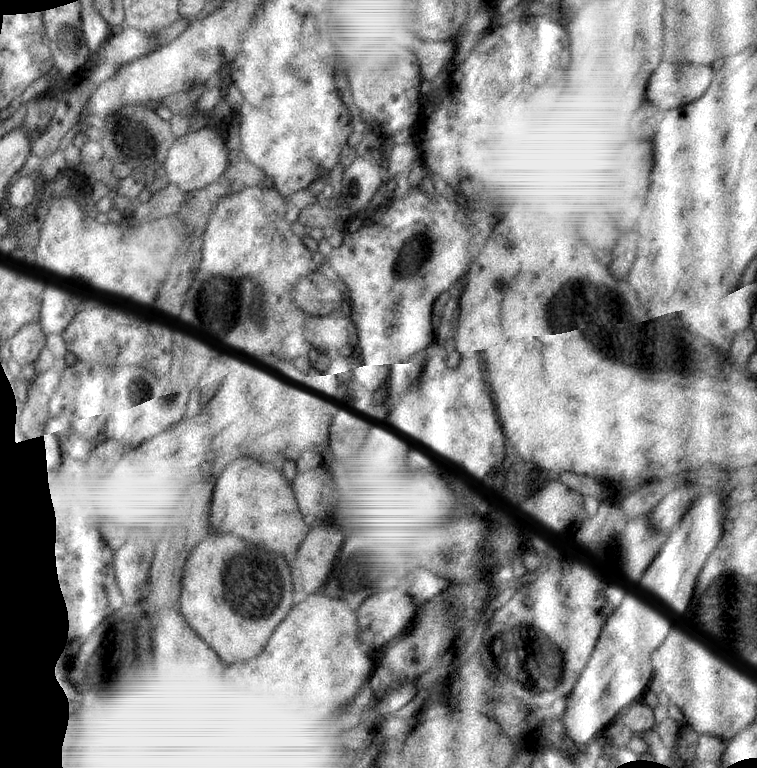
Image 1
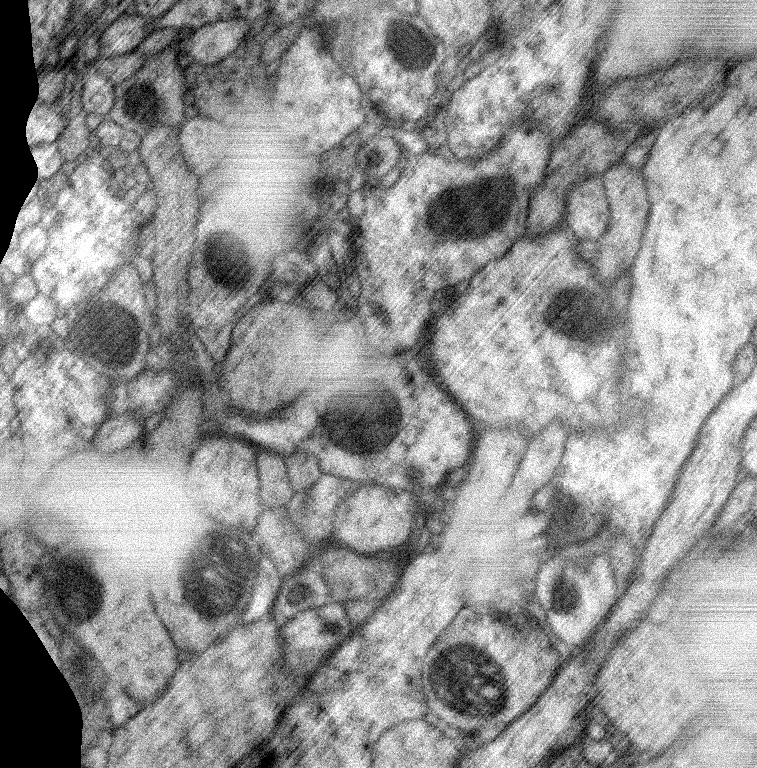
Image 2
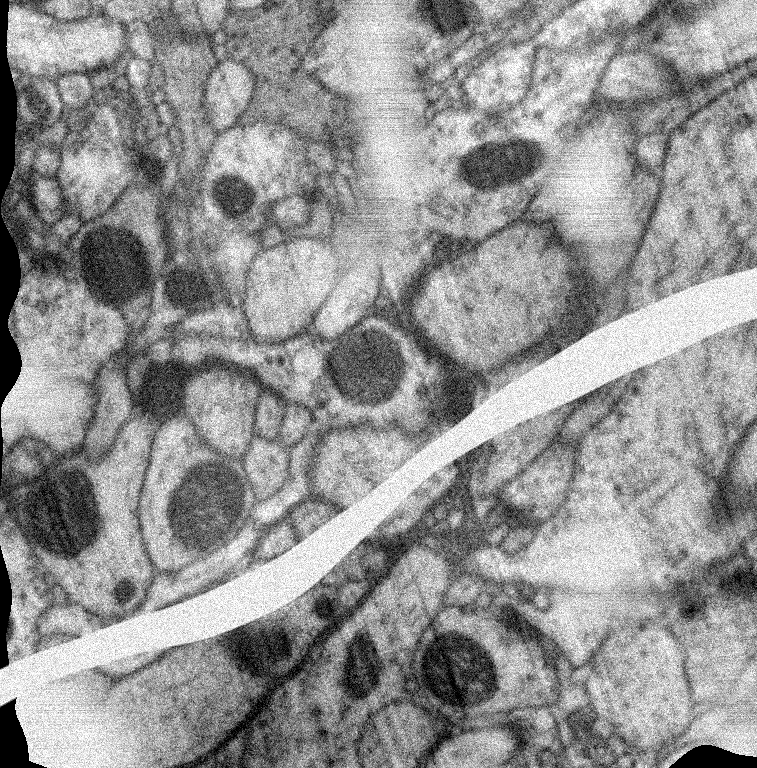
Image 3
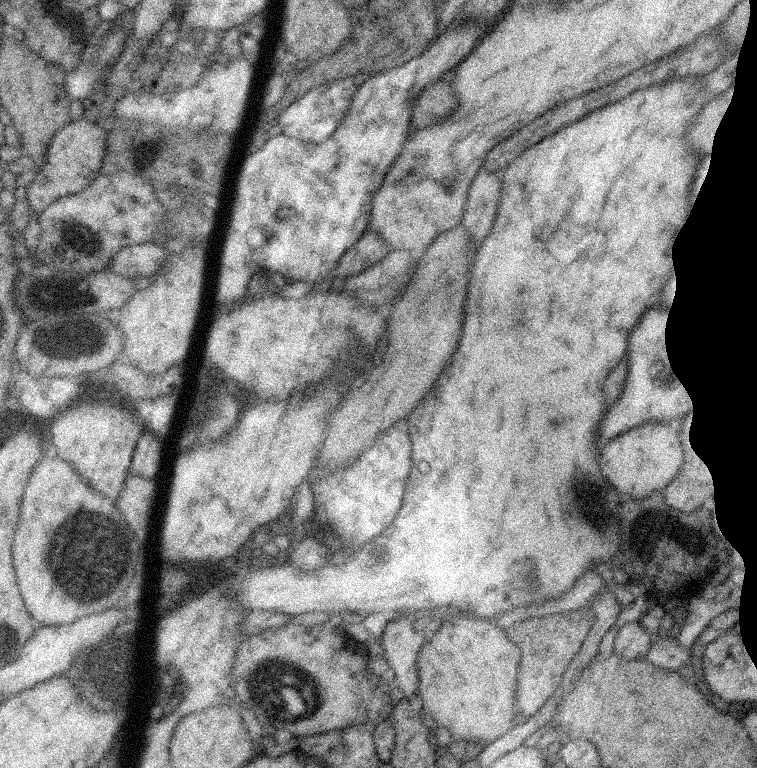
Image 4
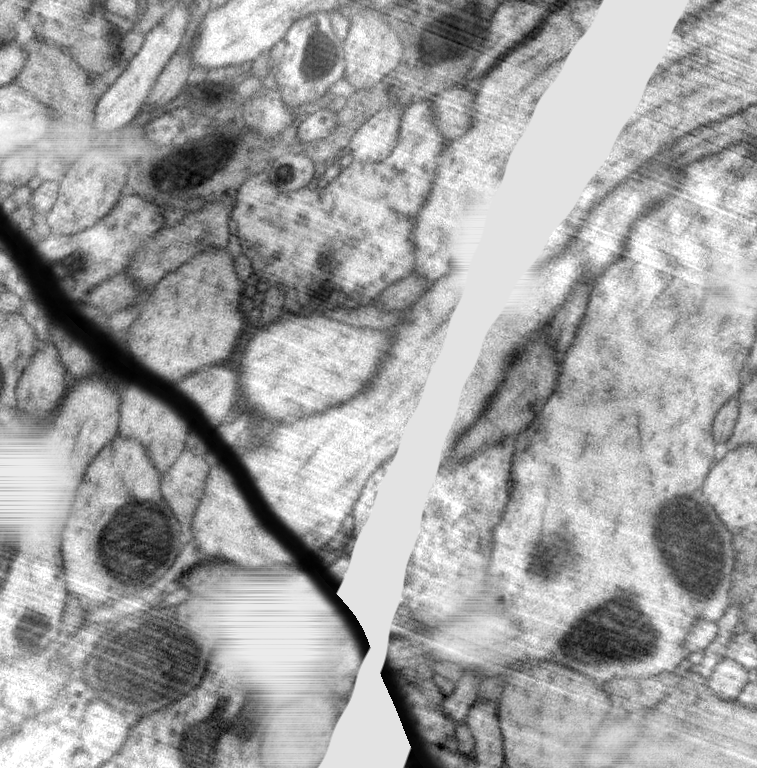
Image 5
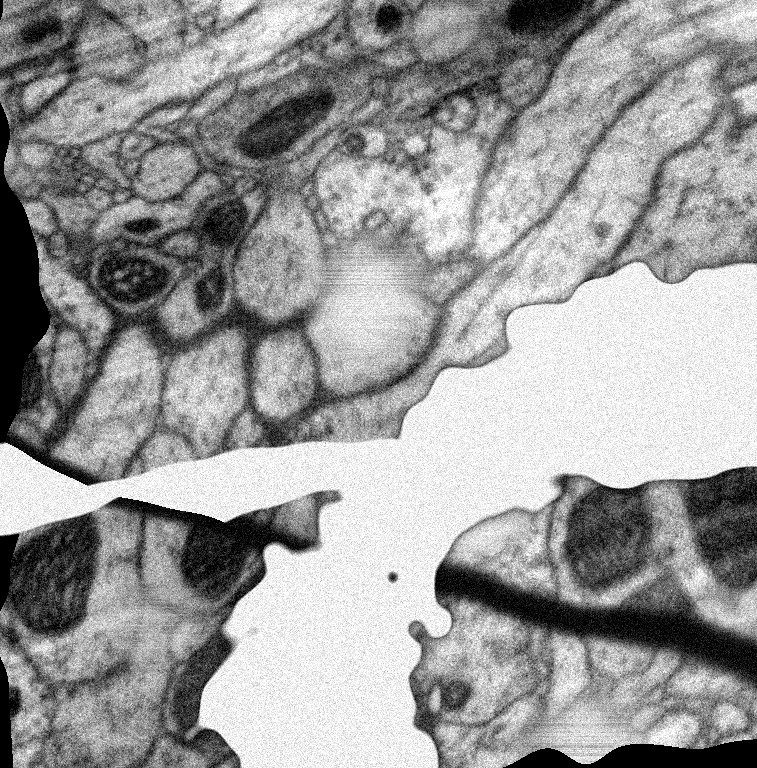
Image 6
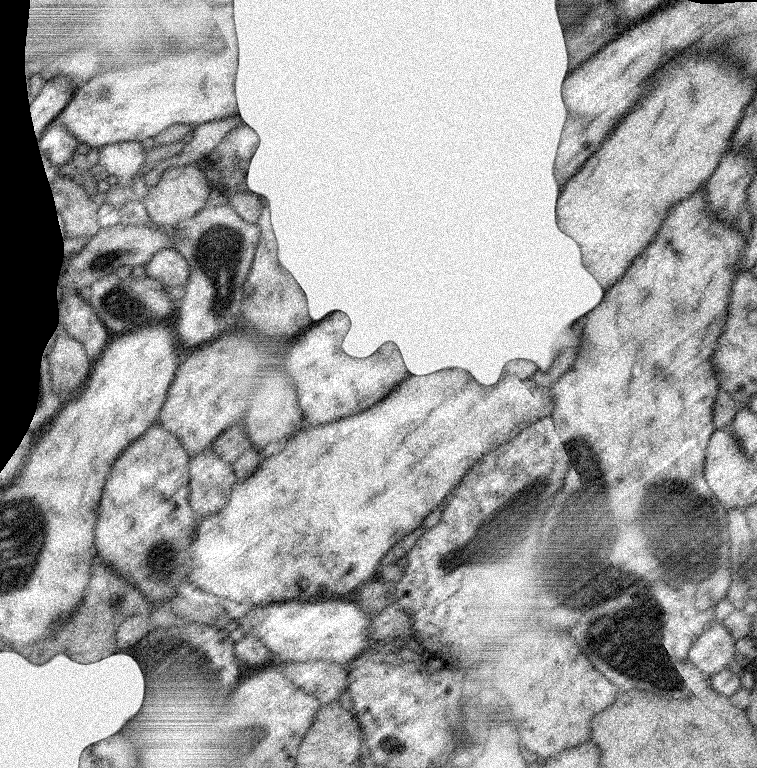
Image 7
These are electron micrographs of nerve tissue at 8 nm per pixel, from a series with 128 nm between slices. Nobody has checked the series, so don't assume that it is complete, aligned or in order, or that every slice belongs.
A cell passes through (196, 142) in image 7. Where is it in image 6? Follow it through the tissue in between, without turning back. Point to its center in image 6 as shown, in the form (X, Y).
(211, 100)

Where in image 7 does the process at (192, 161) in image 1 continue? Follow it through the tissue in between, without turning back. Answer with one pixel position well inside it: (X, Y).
(183, 191)

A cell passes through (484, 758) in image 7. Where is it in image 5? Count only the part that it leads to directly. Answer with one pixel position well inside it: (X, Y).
(489, 762)

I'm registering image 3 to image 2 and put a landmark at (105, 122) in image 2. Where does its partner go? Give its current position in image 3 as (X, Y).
(138, 54)

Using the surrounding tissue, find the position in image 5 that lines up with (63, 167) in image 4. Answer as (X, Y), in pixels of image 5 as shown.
(88, 191)

